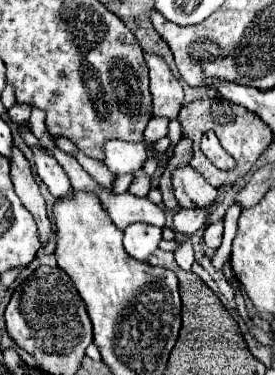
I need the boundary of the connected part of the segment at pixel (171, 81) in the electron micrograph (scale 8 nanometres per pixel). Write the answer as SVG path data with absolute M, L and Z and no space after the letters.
M146 54L146 62L150 68L150 94L152 94L152 116L162 116L174 120L184 102L182 84L174 78L168 64L154 56Z

